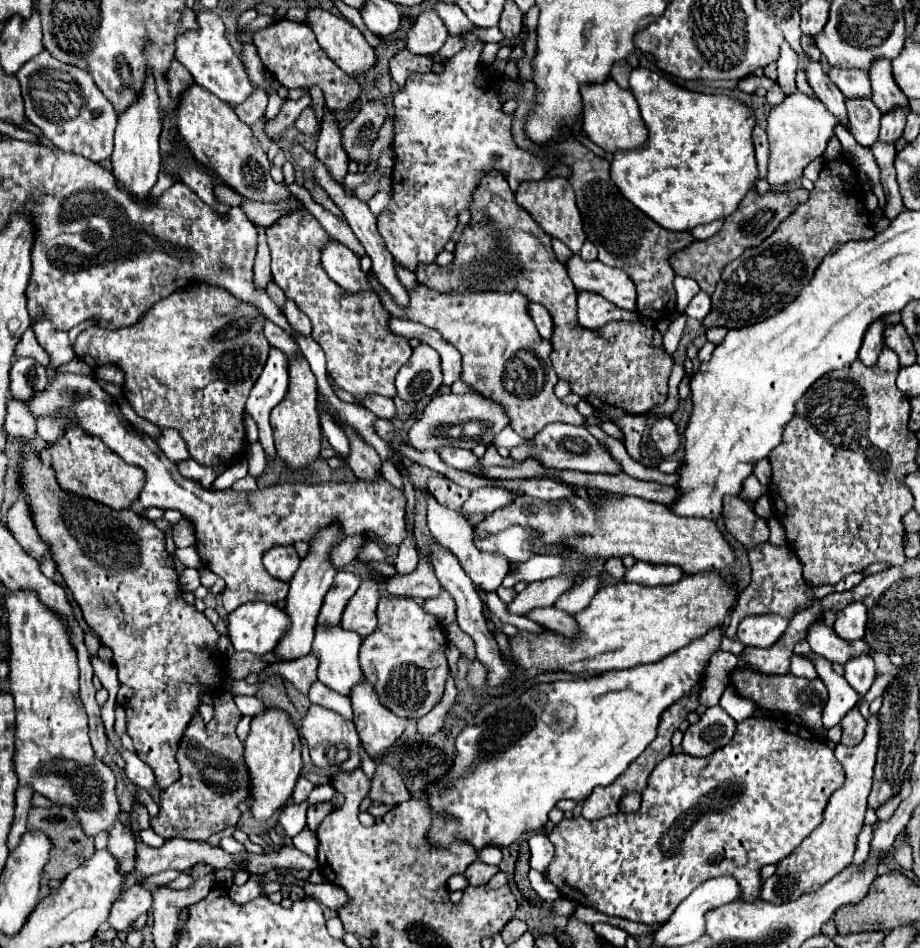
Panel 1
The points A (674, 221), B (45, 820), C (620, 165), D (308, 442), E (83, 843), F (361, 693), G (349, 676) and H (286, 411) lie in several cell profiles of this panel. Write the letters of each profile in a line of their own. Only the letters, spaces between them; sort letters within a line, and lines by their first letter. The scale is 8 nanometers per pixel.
A C
B E
D H
F
G

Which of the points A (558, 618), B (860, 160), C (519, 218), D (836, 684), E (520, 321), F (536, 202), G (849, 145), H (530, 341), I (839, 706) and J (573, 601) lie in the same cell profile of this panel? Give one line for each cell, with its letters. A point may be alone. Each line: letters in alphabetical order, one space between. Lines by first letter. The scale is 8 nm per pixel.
A
B G
C
D I
E H
F
J

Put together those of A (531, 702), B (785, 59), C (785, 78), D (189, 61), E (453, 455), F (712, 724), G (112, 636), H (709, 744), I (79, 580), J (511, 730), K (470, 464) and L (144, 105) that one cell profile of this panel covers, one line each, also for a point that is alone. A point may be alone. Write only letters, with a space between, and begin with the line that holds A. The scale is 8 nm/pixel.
A J
B C
D
E K
F H
G I
L

